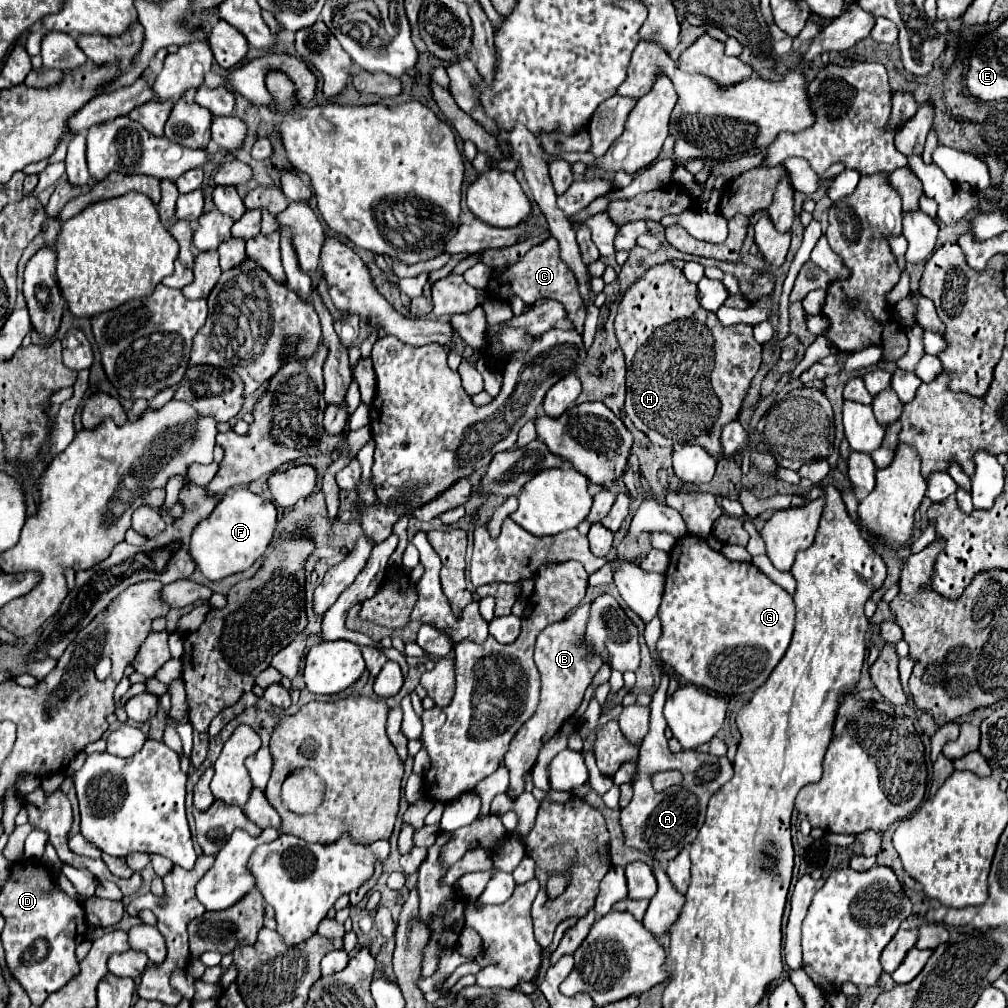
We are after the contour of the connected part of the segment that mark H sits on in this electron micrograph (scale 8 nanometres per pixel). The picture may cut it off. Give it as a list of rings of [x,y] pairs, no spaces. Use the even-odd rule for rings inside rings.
[[[671,263],[651,267],[641,281],[627,289],[615,319],[615,333],[627,363],[625,413],[655,445],[673,447],[697,443],[713,457],[725,457],[721,449],[721,429],[737,419],[751,379],[759,371],[763,347],[755,343],[751,325],[721,327],[715,313],[699,305],[695,291],[697,285],[689,283],[683,271]],[[735,369],[739,369],[741,375],[733,375]]]

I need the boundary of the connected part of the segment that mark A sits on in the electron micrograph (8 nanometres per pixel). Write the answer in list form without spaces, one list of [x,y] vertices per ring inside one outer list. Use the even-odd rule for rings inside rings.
[[[663,673],[661,683],[653,695],[651,701],[651,721],[649,721],[649,733],[645,735],[641,743],[641,755],[639,755],[639,777],[633,783],[633,799],[631,803],[621,811],[621,827],[625,833],[625,843],[637,851],[647,853],[649,857],[667,863],[675,859],[675,855],[693,843],[697,837],[699,827],[705,821],[705,809],[709,797],[725,785],[733,777],[733,765],[727,757],[715,757],[699,751],[681,751],[671,753],[667,747],[665,737],[665,717],[663,717],[663,703],[667,695],[667,681],[669,677]],[[677,769],[683,773],[683,781],[675,787],[669,787],[661,793],[651,789],[651,775],[657,771],[669,771]]]

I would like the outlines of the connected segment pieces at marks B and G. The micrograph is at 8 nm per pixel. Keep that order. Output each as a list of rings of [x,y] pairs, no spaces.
[[[581,603],[573,615],[569,615],[567,619],[563,619],[561,623],[553,623],[549,627],[545,627],[539,637],[537,637],[537,643],[535,643],[535,665],[539,669],[539,675],[541,675],[541,693],[539,693],[539,707],[535,709],[535,715],[531,715],[531,719],[527,719],[527,723],[515,733],[511,745],[509,745],[509,751],[505,755],[505,767],[509,769],[509,787],[507,787],[507,795],[511,799],[517,799],[523,791],[525,791],[525,775],[531,771],[531,767],[535,765],[535,759],[537,759],[537,753],[541,749],[541,745],[545,741],[549,741],[559,729],[561,725],[571,717],[575,715],[575,711],[579,709],[581,701],[583,701],[583,695],[587,691],[587,687],[591,685],[591,679],[595,677],[595,673],[599,671],[599,667],[603,665],[603,659],[599,659],[599,655],[595,655],[591,651],[591,645],[587,646],[584,641],[585,628],[587,627],[587,619],[589,619],[589,603]]]
[[[687,533],[677,539],[669,553],[659,619],[661,637],[657,641],[657,651],[663,663],[671,665],[679,677],[695,687],[703,687],[717,695],[735,695],[757,691],[777,667],[791,643],[795,607],[793,597],[763,575],[753,563],[729,561],[723,553],[713,551],[703,537]]]

